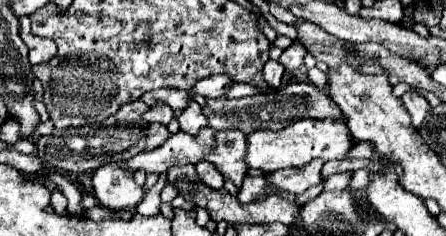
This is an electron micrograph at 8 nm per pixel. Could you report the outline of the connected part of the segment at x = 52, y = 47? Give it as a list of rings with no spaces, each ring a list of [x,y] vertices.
[[[19,17],[19,35],[21,35],[23,43],[29,49],[29,61],[33,65],[49,61],[55,55],[55,51],[57,51],[57,45],[51,39],[39,39],[39,37],[35,37],[31,33],[29,17]]]

